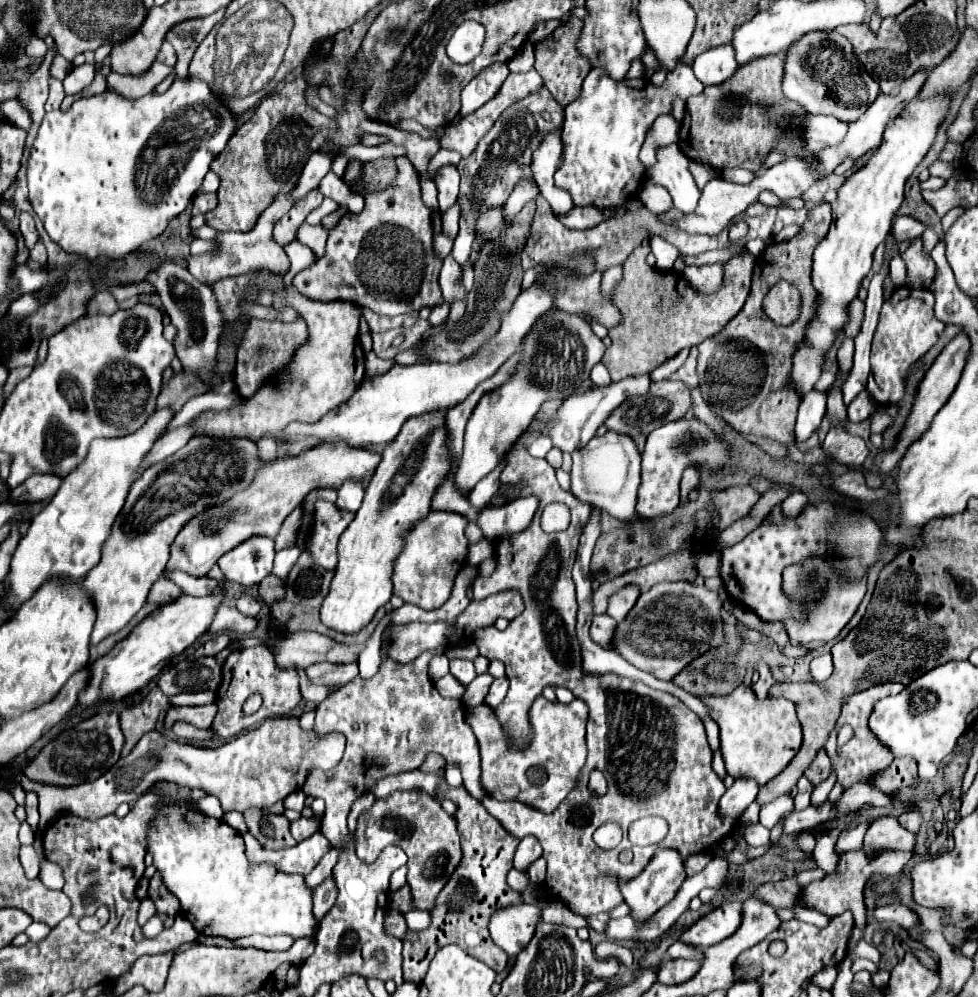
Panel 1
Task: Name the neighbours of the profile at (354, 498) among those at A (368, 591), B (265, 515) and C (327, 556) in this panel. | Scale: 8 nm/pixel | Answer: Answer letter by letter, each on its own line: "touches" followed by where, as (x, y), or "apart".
A: touches (363, 498)
B: touches (353, 480)
C: touches (343, 508)

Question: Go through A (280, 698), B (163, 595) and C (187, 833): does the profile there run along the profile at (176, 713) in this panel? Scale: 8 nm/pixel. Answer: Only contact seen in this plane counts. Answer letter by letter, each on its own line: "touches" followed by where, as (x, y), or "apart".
A: touches (215, 714)
B: apart
C: apart

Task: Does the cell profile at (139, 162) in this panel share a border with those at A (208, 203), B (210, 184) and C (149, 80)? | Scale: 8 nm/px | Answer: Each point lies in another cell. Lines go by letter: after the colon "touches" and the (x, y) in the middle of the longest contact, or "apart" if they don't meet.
A: touches (193, 197)
B: touches (203, 179)
C: touches (127, 97)

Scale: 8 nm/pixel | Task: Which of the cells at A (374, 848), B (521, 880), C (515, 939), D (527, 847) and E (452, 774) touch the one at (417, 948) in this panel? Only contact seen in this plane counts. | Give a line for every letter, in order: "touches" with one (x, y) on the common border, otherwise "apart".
A: touches (456, 866)
B: touches (509, 884)
C: touches (489, 931)
D: touches (514, 852)
E: touches (450, 785)

